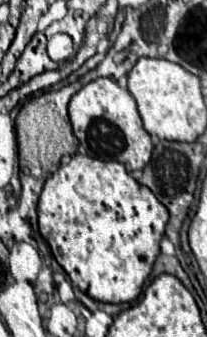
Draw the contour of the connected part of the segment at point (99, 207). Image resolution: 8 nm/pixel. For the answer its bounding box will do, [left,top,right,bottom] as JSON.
[37,154,169,304]

